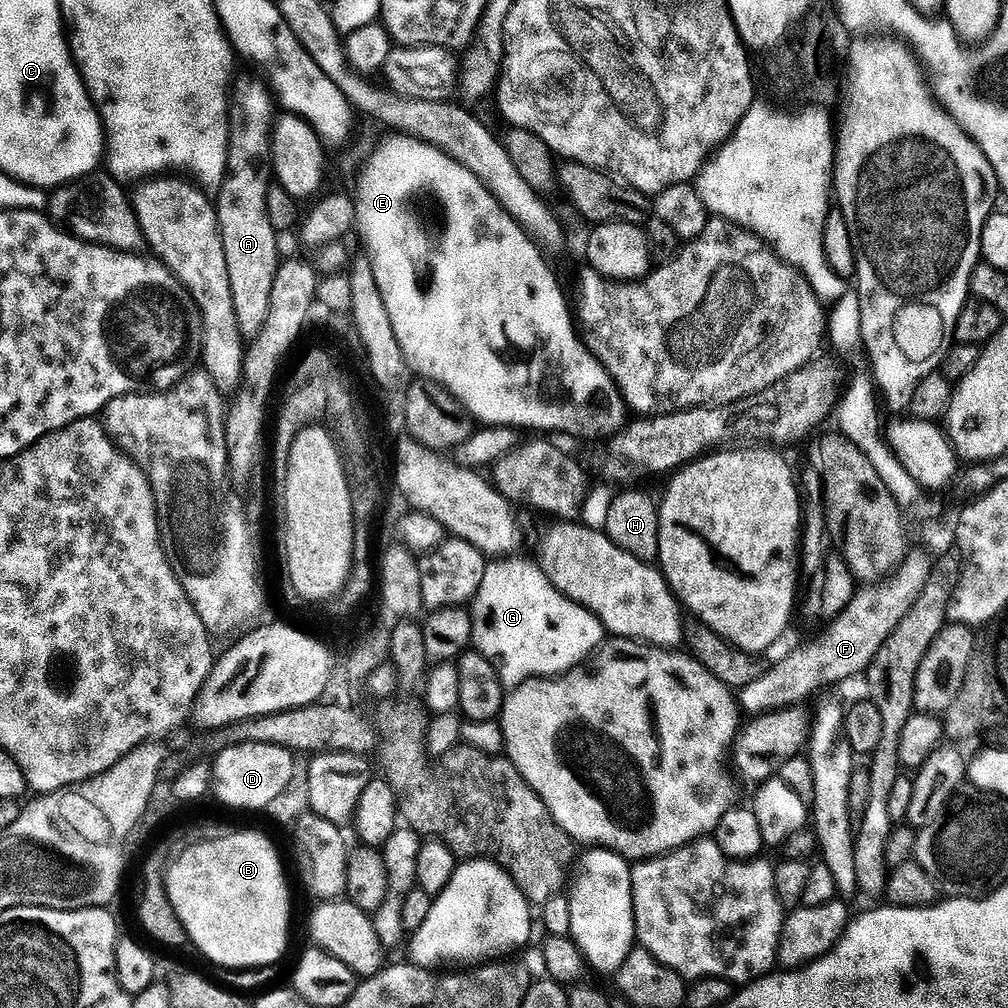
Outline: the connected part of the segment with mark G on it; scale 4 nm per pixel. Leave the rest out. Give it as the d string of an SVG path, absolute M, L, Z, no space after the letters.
M500 558L489 563L482 586L470 605L472 619L471 647L481 652L496 668L500 683L511 690L528 680L563 676L571 668L585 663L605 643L604 623L581 604L575 604L553 586L539 563L528 560Z

